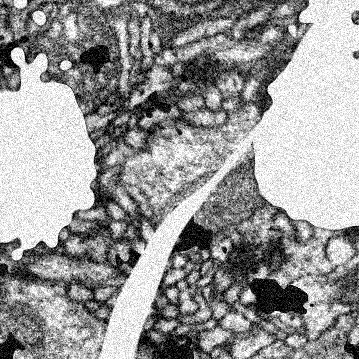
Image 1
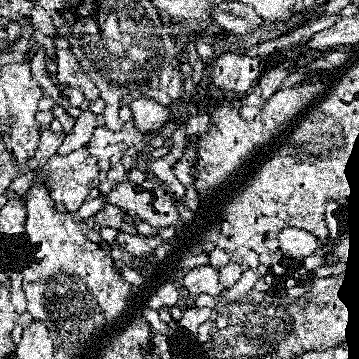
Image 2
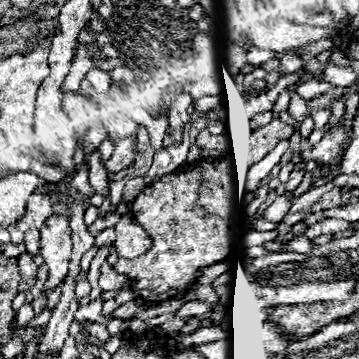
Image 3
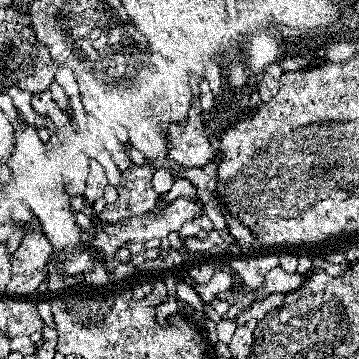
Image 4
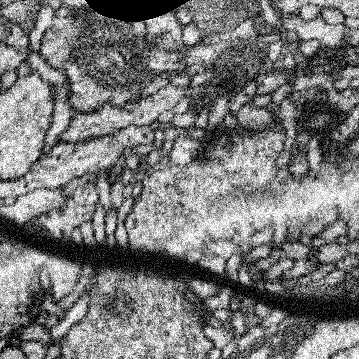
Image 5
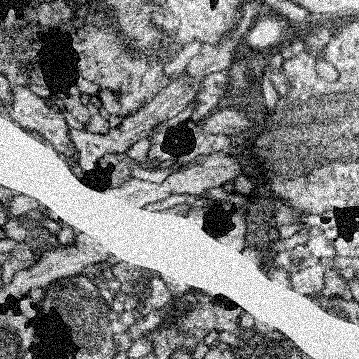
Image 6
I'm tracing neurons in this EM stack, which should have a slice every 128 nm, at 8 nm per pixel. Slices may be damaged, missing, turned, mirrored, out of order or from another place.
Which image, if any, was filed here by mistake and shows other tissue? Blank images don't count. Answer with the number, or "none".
none

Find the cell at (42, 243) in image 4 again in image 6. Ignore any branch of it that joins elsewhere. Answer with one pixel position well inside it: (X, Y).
(23, 256)

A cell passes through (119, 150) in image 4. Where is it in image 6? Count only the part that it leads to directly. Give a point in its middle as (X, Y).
(97, 125)

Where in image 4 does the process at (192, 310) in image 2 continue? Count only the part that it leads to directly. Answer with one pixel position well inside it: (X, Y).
(242, 343)

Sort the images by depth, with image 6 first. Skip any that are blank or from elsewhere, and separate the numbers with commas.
6, 4, 2, 1, 5, 3

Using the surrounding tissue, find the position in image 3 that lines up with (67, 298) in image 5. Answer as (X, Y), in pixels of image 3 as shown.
(45, 334)

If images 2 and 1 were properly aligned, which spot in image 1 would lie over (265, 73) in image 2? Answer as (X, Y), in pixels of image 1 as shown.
(218, 80)

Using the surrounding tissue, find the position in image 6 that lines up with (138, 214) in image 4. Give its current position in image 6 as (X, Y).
(135, 184)

